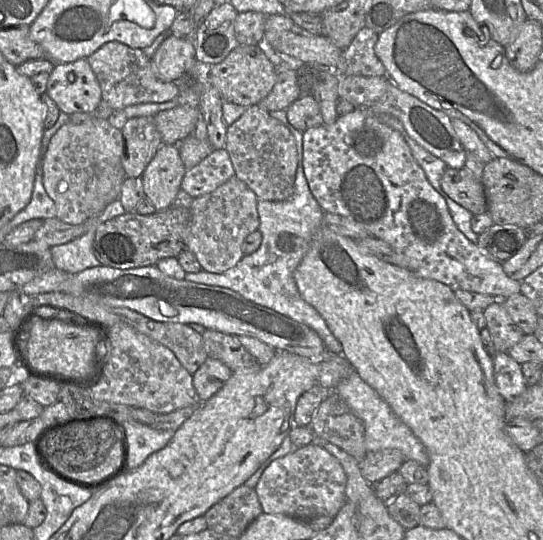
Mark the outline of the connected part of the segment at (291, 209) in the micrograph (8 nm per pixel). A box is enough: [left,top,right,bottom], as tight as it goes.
[184,110,341,354]

